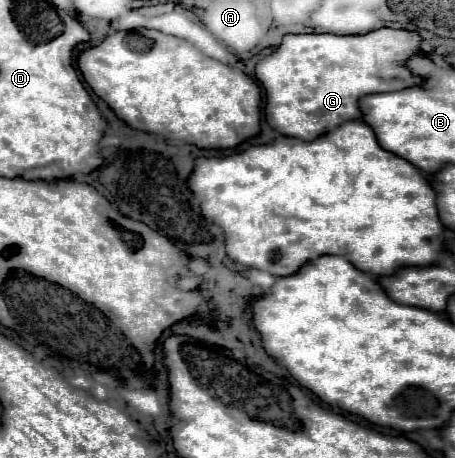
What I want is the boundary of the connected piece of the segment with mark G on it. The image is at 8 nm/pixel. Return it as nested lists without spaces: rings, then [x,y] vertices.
[[[380,28],[362,36],[286,34],[280,46],[256,64],[256,78],[266,90],[266,122],[284,136],[312,140],[312,136],[320,136],[320,132],[328,132],[328,128],[336,128],[336,124],[342,124],[344,120],[360,118],[360,108],[356,108],[360,96],[400,90],[416,80],[416,76],[404,68],[404,60],[408,60],[412,52],[422,52],[420,44],[422,38],[416,32],[392,28]]]

